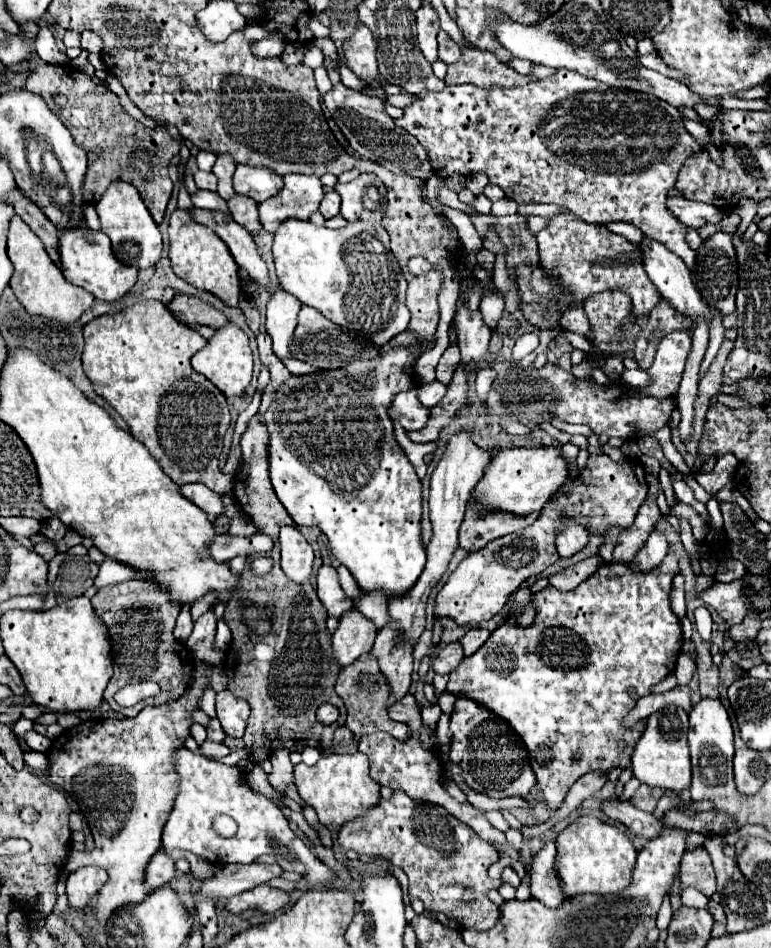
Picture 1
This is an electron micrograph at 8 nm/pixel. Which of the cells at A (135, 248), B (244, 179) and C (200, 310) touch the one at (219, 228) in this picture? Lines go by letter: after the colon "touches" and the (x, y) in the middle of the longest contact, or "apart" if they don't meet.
A: apart
B: apart
C: apart

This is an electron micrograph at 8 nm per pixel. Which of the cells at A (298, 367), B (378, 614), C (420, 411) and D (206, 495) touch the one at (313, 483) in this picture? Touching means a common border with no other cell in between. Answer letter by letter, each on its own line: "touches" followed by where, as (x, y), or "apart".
A: touches (306, 374)
B: touches (376, 592)
C: touches (391, 401)
D: apart

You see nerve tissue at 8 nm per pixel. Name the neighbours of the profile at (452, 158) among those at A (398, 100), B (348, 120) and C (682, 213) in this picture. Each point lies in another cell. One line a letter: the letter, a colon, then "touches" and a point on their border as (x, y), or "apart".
A: touches (413, 101)
B: touches (419, 142)
C: touches (674, 214)

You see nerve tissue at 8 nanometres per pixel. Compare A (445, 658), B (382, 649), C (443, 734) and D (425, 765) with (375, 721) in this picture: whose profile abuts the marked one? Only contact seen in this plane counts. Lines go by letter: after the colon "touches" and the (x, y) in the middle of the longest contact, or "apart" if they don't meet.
A: apart
B: touches (383, 678)
C: apart
D: touches (390, 733)

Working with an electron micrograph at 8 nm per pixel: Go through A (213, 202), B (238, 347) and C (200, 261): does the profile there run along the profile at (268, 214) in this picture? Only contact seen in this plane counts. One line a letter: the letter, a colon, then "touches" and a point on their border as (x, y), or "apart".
A: apart
B: apart
C: apart

